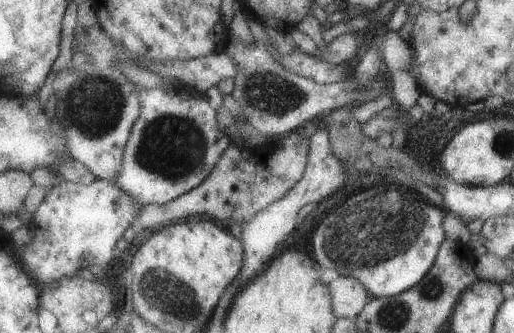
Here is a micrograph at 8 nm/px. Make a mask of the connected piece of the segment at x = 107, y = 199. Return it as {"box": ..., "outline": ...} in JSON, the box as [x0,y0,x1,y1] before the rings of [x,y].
{"box":[18,179,144,287],"outline":[[[96,179],[92,184],[79,185],[68,181],[55,186],[47,192],[40,208],[33,213],[33,220],[28,224],[32,233],[31,243],[18,249],[19,261],[31,272],[40,287],[60,281],[64,277],[76,275],[78,270],[88,268],[90,262],[100,266],[108,264],[116,256],[116,246],[128,228],[134,227],[134,222],[144,204],[139,203],[132,195],[113,180]]]}

